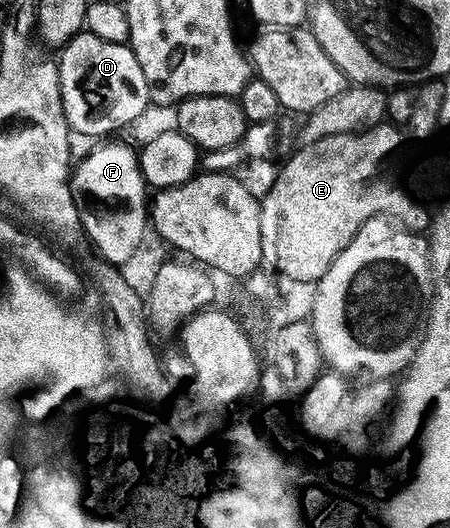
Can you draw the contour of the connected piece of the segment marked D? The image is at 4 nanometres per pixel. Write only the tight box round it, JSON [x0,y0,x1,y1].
[58,31,150,136]

